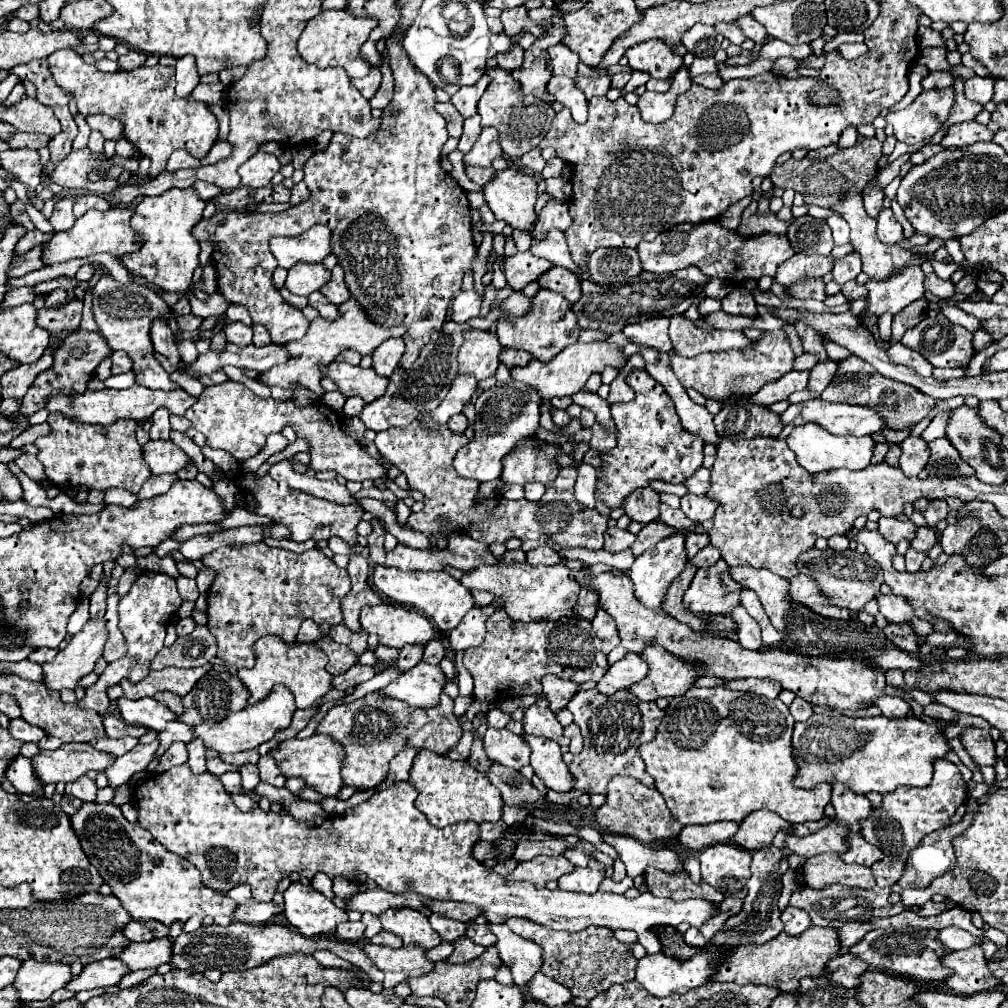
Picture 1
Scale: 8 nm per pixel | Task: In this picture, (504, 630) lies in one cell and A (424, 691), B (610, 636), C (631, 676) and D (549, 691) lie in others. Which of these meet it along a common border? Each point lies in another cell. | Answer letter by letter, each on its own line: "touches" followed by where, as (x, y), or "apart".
A: apart
B: touches (598, 637)
C: touches (603, 674)
D: touches (555, 676)

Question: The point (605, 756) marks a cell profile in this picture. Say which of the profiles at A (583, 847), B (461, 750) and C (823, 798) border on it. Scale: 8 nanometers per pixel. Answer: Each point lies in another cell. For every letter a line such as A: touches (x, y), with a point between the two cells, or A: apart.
A: apart
B: apart
C: touches (646, 742)

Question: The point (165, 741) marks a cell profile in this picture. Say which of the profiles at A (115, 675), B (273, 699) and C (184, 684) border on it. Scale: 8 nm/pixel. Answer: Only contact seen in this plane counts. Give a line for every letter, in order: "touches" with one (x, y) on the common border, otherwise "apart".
A: apart
B: touches (192, 732)
C: apart

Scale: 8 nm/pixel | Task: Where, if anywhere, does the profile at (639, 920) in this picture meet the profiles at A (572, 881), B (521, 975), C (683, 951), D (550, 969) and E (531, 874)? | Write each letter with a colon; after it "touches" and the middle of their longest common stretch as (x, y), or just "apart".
A: touches (578, 891)
B: touches (496, 922)
C: touches (657, 935)
D: touches (558, 929)
E: touches (527, 882)

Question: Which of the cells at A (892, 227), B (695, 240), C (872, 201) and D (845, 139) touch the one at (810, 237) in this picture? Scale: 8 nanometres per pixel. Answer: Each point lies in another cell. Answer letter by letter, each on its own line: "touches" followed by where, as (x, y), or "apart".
A: apart
B: touches (789, 244)
C: apart
D: apart

